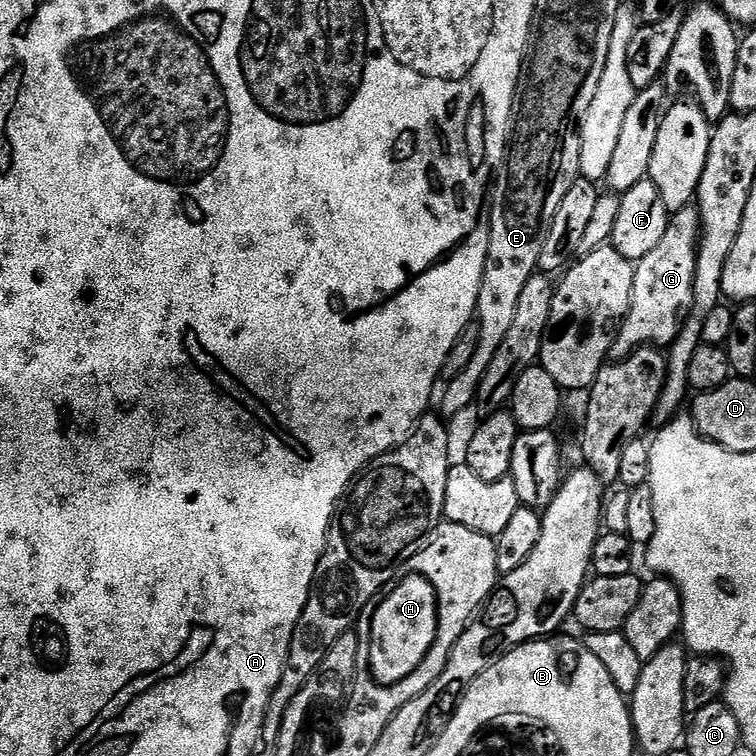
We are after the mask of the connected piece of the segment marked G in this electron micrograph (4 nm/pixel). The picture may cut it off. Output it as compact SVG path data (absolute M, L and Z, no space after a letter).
M689 206L671 213L666 234L658 241L658 246L646 254L646 258L635 261L634 290L630 294L630 310L616 331L616 341L610 353L613 361L625 360L631 352L645 346L668 346L680 332L682 317L692 306L694 298L694 270L696 269L696 245L700 243L700 213L695 207Z

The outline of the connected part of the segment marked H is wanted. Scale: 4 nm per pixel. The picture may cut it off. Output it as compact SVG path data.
M407 573L403 575L395 586L383 597L371 622L370 670L376 683L393 685L394 682L406 678L413 673L415 666L428 656L429 648L437 636L437 594L433 584L422 575Z

